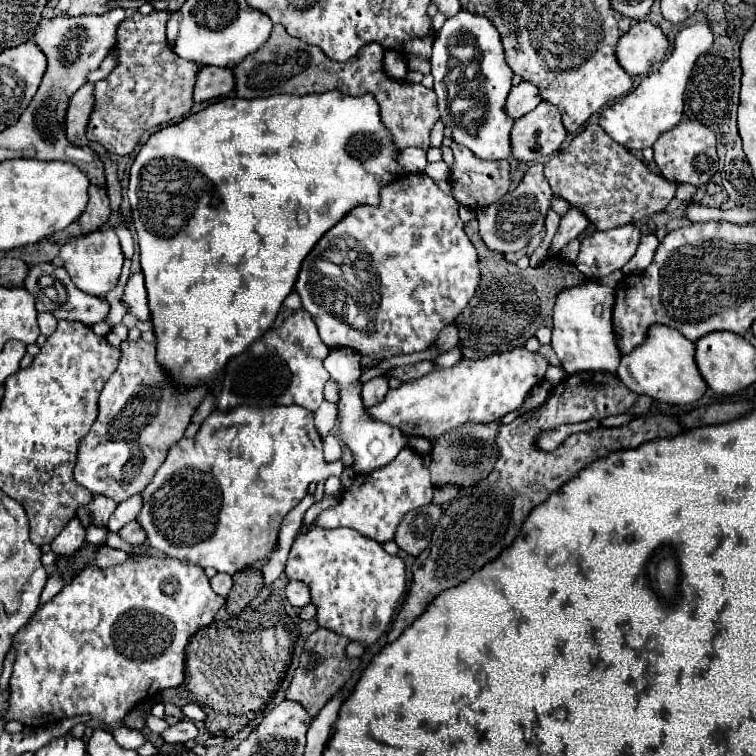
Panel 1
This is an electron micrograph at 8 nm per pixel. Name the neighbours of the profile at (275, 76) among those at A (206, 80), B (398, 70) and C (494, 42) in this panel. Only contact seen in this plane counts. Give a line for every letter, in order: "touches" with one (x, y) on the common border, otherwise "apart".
A: touches (233, 79)
B: touches (386, 73)
C: touches (437, 103)

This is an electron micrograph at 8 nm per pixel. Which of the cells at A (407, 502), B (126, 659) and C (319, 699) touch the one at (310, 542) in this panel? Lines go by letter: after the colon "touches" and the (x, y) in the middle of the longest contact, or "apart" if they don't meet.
A: touches (351, 528)
B: apart
C: touches (336, 633)

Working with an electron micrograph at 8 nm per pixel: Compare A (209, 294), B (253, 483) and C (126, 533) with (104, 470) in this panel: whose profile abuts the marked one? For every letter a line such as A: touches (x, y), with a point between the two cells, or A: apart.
A: touches (172, 377)
B: touches (160, 464)
C: apart

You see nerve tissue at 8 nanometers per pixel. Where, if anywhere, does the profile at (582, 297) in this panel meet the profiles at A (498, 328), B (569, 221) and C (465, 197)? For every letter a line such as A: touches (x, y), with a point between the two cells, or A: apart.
A: touches (556, 298)
B: apart
C: apart

